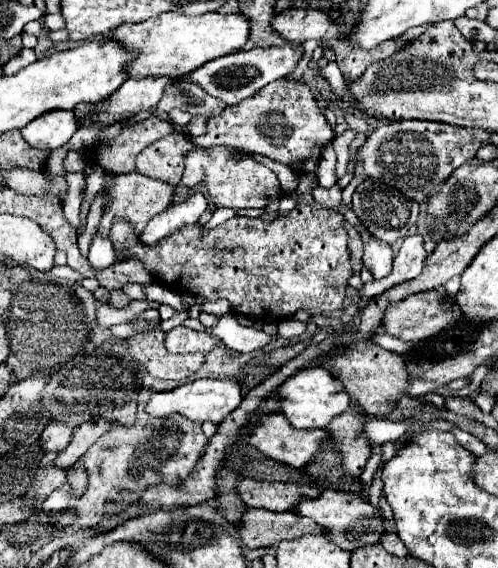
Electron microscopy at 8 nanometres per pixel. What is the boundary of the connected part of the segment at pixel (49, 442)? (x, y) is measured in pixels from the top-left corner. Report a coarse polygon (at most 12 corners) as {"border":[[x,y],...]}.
{"border":[[49,422],[41,434],[47,452],[61,452],[73,438],[65,422]]}

